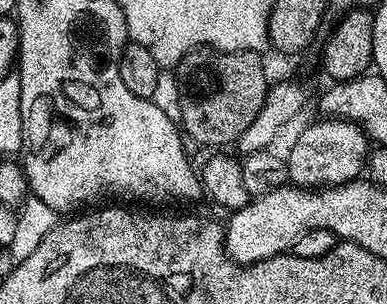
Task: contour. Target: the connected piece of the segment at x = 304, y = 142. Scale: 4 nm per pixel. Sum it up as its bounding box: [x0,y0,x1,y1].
[286,117,369,188]

